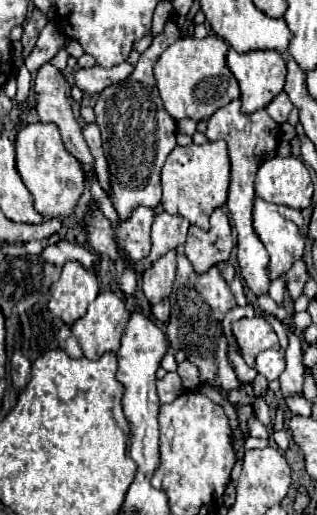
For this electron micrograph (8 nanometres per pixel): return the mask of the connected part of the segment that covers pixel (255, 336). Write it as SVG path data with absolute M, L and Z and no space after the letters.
M261 315L253 319L239 319L233 323L233 335L239 343L241 355L249 367L255 365L255 357L265 349L279 349L277 335Z

